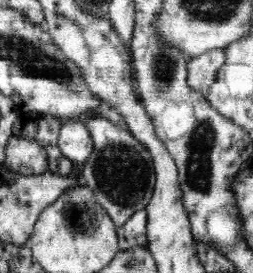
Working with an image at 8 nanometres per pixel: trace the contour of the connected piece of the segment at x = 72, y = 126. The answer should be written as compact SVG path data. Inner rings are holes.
M84 120L63 122L58 136L58 147L63 157L84 164L93 153L94 142Z

